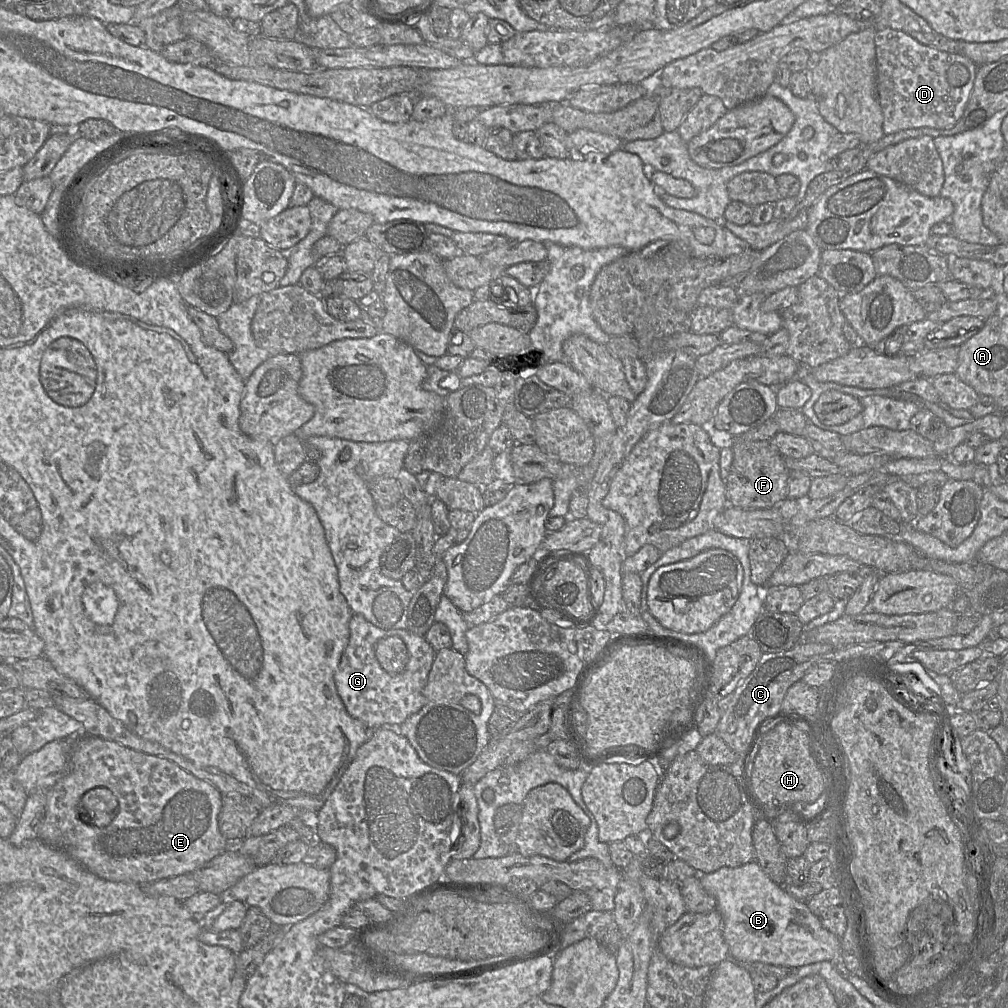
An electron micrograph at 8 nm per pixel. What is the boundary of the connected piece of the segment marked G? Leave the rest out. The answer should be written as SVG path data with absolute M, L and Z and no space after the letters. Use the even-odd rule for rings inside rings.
M353 613L349 630L348 645L334 674L336 690L346 711L366 728L401 725L425 703L423 689L435 658L435 650L423 636L418 636L408 629L381 629L361 614ZM388 636L400 637L406 644L409 654L405 669L397 675L390 675L384 671L375 656L377 642Z

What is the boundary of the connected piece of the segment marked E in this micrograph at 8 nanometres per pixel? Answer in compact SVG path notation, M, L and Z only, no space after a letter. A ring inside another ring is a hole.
M84 735L70 749L66 774L47 791L46 811L38 837L46 845L61 850L98 877L112 882L138 885L192 873L229 848L219 828L223 794L177 764L125 747L101 737ZM97 787L109 789L117 798L118 813L106 826L96 827L79 819L78 806L84 794Z

